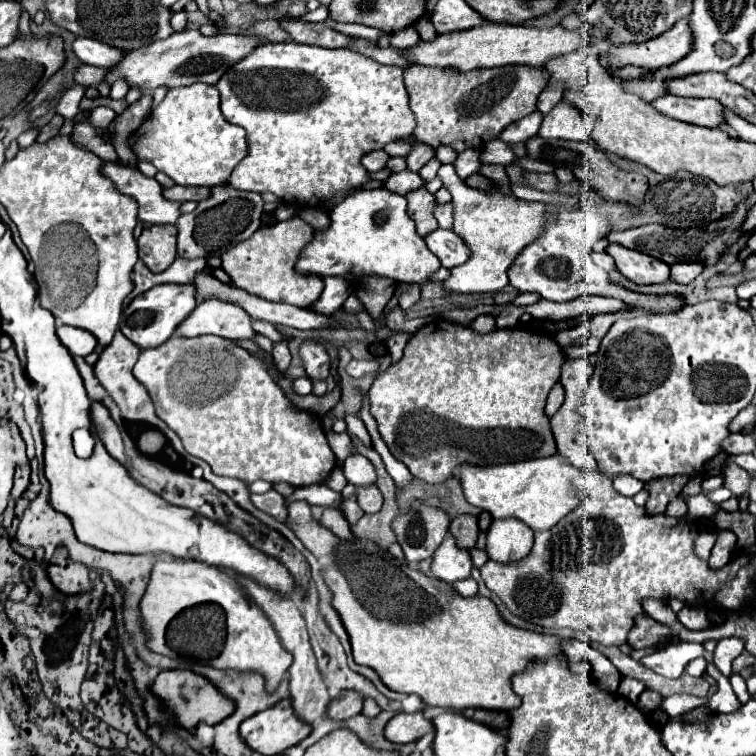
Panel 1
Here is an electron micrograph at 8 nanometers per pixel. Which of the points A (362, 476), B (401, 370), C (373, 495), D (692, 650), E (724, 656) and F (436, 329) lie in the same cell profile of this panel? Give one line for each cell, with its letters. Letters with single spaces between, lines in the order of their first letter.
A
B F
C
D
E

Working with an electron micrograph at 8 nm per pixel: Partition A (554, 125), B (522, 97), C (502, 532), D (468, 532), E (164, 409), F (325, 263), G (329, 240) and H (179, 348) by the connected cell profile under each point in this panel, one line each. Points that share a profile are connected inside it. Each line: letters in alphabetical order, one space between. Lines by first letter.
A
B
C
D
E H
F G

